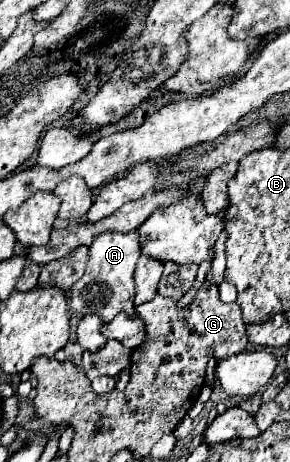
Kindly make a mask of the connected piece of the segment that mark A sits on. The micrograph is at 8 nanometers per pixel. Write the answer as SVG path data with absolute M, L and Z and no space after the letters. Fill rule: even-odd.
M136 231L128 233L104 233L94 239L90 245L90 259L86 265L86 273L82 279L74 283L70 289L70 309L76 315L88 315L94 313L102 321L110 321L116 313L126 313L136 317L132 295L134 293L134 269L136 261L140 257L140 243Z

